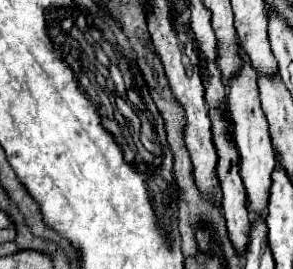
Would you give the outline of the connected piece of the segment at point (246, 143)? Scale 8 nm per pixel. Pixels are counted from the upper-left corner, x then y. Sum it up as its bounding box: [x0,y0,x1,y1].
[226,51,276,219]

